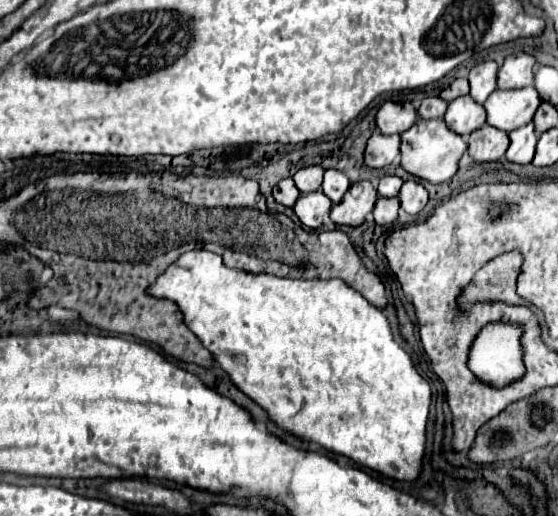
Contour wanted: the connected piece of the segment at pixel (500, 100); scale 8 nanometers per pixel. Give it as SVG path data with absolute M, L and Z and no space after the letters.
M534 86L522 90L494 90L488 100L484 102L486 108L486 122L504 130L512 132L522 128L534 120L534 110L538 110L540 98Z

